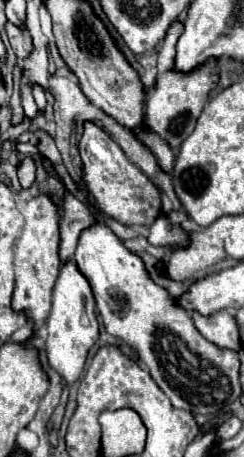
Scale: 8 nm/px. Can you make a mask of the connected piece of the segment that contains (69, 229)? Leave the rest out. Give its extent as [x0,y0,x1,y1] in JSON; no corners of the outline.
[60,192,96,262]

